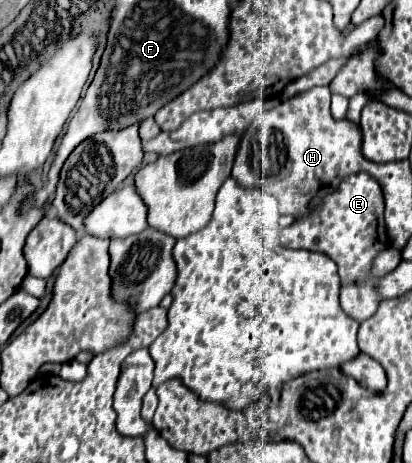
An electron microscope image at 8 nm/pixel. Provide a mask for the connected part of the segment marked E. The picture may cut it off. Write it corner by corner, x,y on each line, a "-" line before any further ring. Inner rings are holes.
364,172
352,174
344,178
336,194
328,196
316,214
300,218
292,226
284,228
280,242
290,248
328,254
336,262
340,280
344,284
360,284
364,280
372,280
372,262
382,250
388,250
392,246
382,220
382,212
384,200
380,196
378,182

